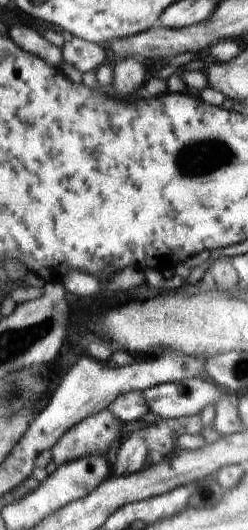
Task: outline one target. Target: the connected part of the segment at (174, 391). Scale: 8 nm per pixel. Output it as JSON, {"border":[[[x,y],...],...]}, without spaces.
{"border":[[[193,377],[145,389],[150,411],[163,419],[199,417],[207,406],[216,404],[221,392],[215,384]]]}

